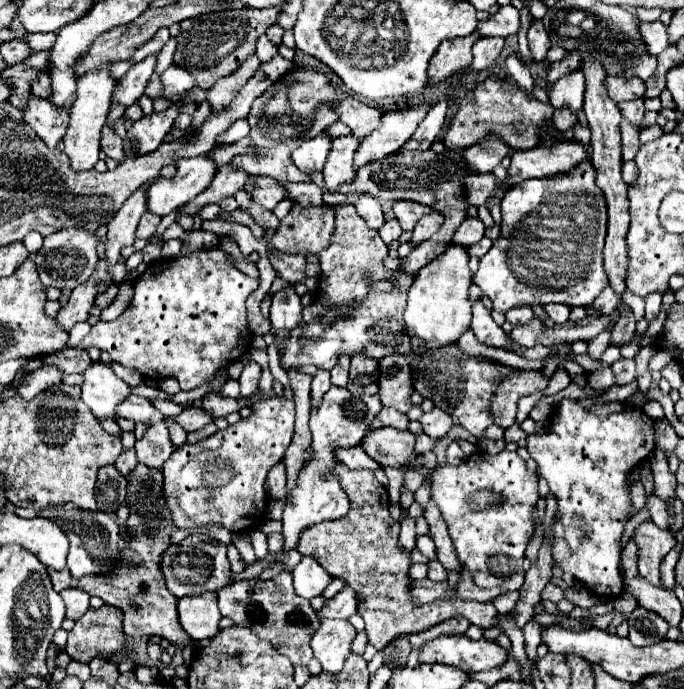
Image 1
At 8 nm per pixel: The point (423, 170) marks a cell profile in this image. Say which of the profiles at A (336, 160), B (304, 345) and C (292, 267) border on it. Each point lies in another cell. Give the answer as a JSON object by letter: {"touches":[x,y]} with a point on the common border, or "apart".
{"A":{"touches":[350,182]},"B":{"touches":[407,273]},"C":"apart"}

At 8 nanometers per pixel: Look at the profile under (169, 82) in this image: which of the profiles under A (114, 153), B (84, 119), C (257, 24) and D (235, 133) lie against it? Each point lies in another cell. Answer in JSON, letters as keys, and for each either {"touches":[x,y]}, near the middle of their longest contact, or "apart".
{"A":"apart","B":"apart","C":{"touches":[187,70]},"D":"apart"}

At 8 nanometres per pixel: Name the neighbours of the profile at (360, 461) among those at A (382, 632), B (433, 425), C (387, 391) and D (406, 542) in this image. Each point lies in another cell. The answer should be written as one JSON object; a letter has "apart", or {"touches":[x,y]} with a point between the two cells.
{"A":{"touches":[355,470]},"B":"apart","C":"apart","D":"apart"}

